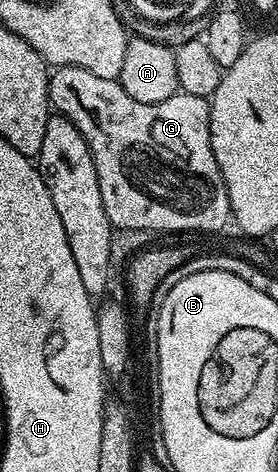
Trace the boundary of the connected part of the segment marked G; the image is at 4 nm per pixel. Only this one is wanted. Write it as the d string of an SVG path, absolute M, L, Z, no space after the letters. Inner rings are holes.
M55 67L49 75L47 93L50 106L58 114L65 116L69 121L73 121L73 125L77 125L81 137L85 137L85 141L89 145L97 169L97 185L101 185L101 201L105 201L105 213L109 217L112 228L145 229L156 233L164 231L188 233L187 231L219 231L226 223L229 223L232 218L229 193L225 189L225 177L221 177L221 169L217 165L217 157L213 153L213 145L211 144L211 105L207 99L176 93L173 97L156 103L133 101L133 97L129 97L129 93L125 93L125 89L119 84L118 78L97 77L96 74L89 72L87 69L79 67Z

